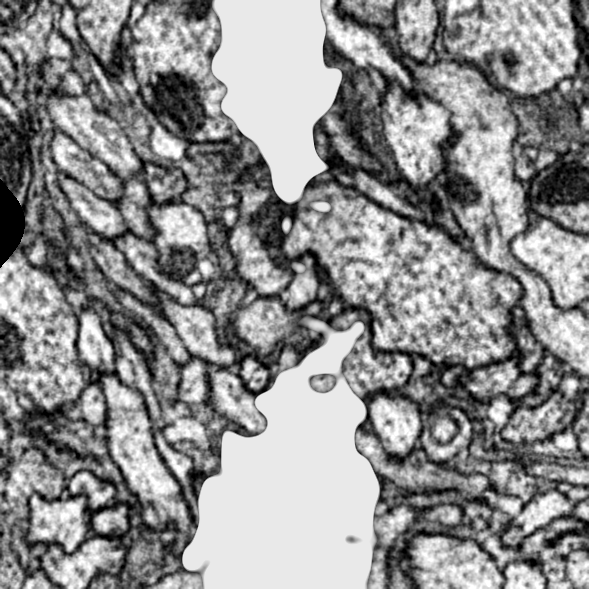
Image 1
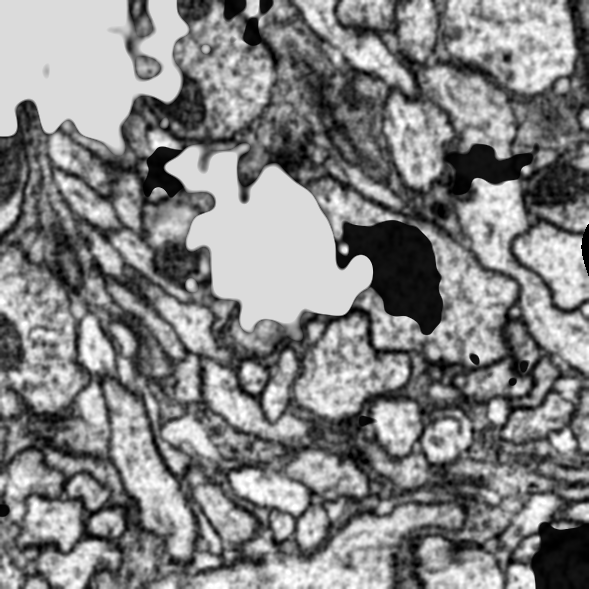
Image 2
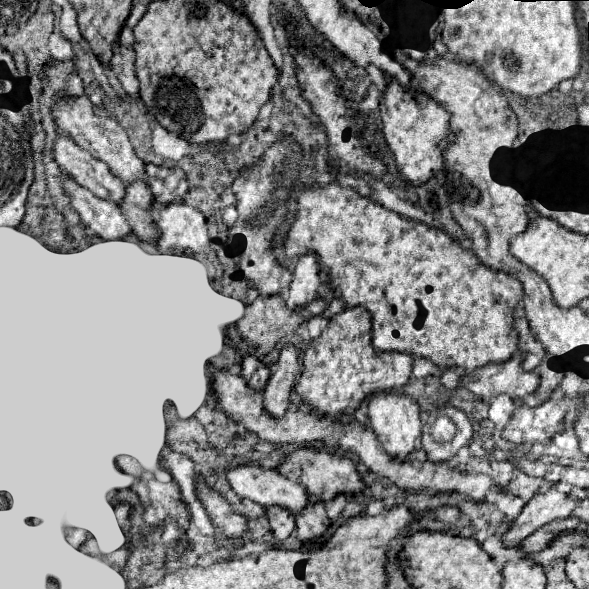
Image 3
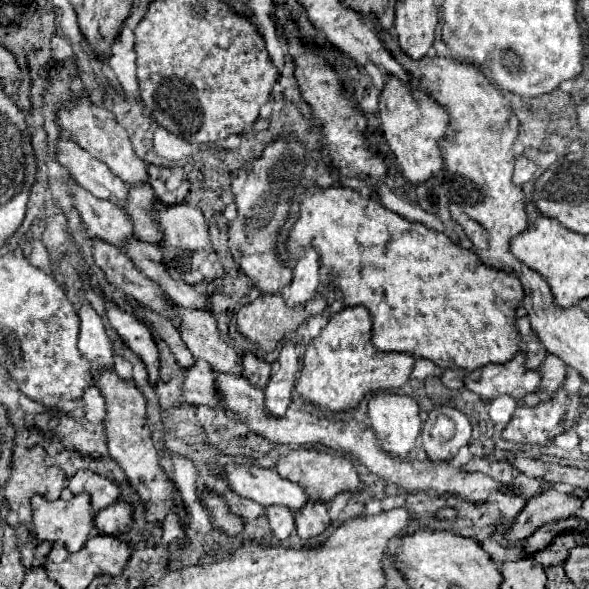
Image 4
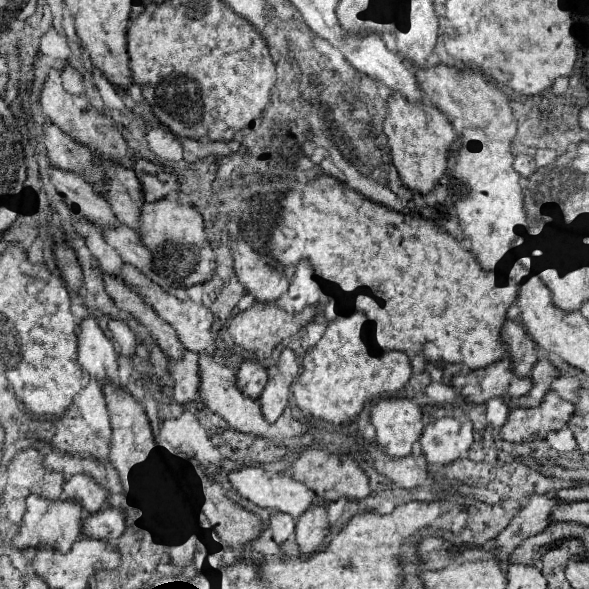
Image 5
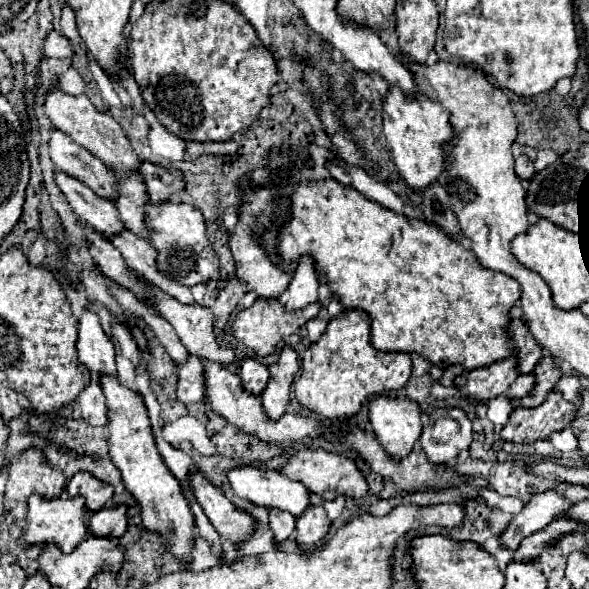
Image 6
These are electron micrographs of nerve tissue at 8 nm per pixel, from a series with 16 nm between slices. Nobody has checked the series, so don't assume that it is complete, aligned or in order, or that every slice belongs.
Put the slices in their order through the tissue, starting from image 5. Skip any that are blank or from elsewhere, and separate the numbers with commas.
5, 2, 6, 1, 3, 4

